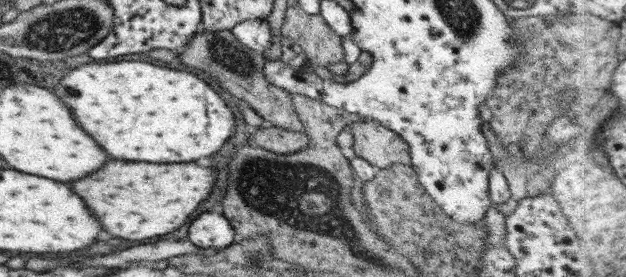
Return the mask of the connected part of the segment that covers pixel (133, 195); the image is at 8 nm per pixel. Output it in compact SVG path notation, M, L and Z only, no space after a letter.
M112 160L100 168L100 172L94 172L92 176L86 176L84 180L72 182L72 190L84 198L88 208L94 212L94 216L102 222L104 230L110 234L116 234L126 240L146 240L152 236L164 236L180 226L186 224L186 220L192 216L192 212L198 210L202 200L208 200L212 194L212 186L216 184L218 172L212 168L202 168L194 162L188 164L146 164L146 162L122 162Z

